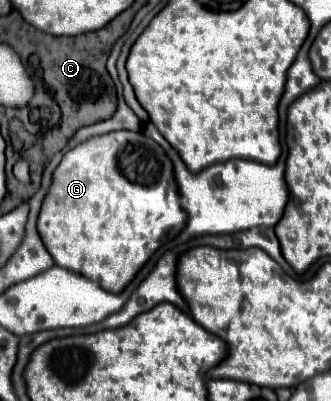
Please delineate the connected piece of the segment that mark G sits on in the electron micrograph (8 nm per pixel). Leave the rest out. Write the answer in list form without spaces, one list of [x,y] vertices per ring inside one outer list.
[[[108,132],[68,150],[52,174],[52,184],[42,200],[36,228],[50,256],[60,268],[96,280],[108,292],[120,292],[158,250],[164,236],[182,230],[186,216],[180,208],[172,162],[164,150],[142,132]]]

